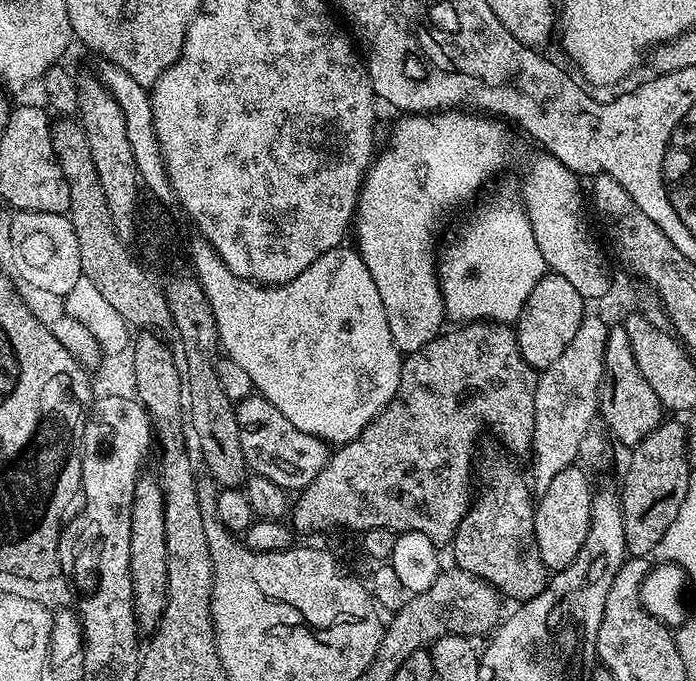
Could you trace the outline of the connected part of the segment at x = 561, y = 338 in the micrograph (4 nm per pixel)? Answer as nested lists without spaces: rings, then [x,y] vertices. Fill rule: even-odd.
[[[549,271],[530,290],[530,298],[526,298],[526,306],[522,310],[520,319],[514,325],[516,341],[522,350],[522,358],[530,362],[530,366],[537,370],[543,370],[554,366],[562,354],[566,354],[566,346],[578,334],[578,326],[586,318],[586,302],[578,290],[566,278],[562,278],[557,272]]]

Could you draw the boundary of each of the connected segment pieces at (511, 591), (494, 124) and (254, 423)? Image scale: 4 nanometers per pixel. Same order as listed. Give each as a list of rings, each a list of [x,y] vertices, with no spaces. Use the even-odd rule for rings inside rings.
[[[499,451],[488,455],[481,466],[479,463],[478,495],[456,531],[450,551],[456,559],[455,567],[485,580],[501,597],[523,602],[548,587],[550,569],[542,562],[542,554],[538,554],[538,538],[534,534],[536,510],[529,481],[520,477],[520,468],[512,461],[515,459],[507,451]]]
[[[468,110],[404,114],[399,119],[388,149],[384,153],[381,151],[373,159],[371,168],[364,175],[364,185],[360,188],[360,197],[356,203],[354,236],[356,232],[355,243],[360,256],[376,279],[376,285],[382,294],[386,318],[390,322],[390,334],[401,353],[407,354],[422,350],[422,346],[441,335],[445,327],[443,324],[446,324],[444,295],[440,292],[438,256],[435,256],[436,219],[443,212],[466,203],[495,172],[500,172],[507,166],[512,136],[508,133],[509,125],[503,119],[487,114],[473,114]]]
[[[259,394],[247,396],[244,400],[235,405],[237,424],[240,427],[242,454],[245,455],[247,467],[257,476],[264,476],[270,482],[282,486],[285,490],[303,490],[314,482],[314,478],[326,466],[330,455],[329,445],[316,436],[298,430],[290,418],[282,414],[273,404]]]

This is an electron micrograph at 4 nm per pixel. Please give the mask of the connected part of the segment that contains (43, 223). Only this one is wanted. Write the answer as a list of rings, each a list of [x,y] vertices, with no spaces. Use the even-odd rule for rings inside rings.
[[[15,211],[8,228],[10,248],[21,278],[31,289],[45,290],[63,298],[83,279],[81,250],[72,220],[65,213]]]

